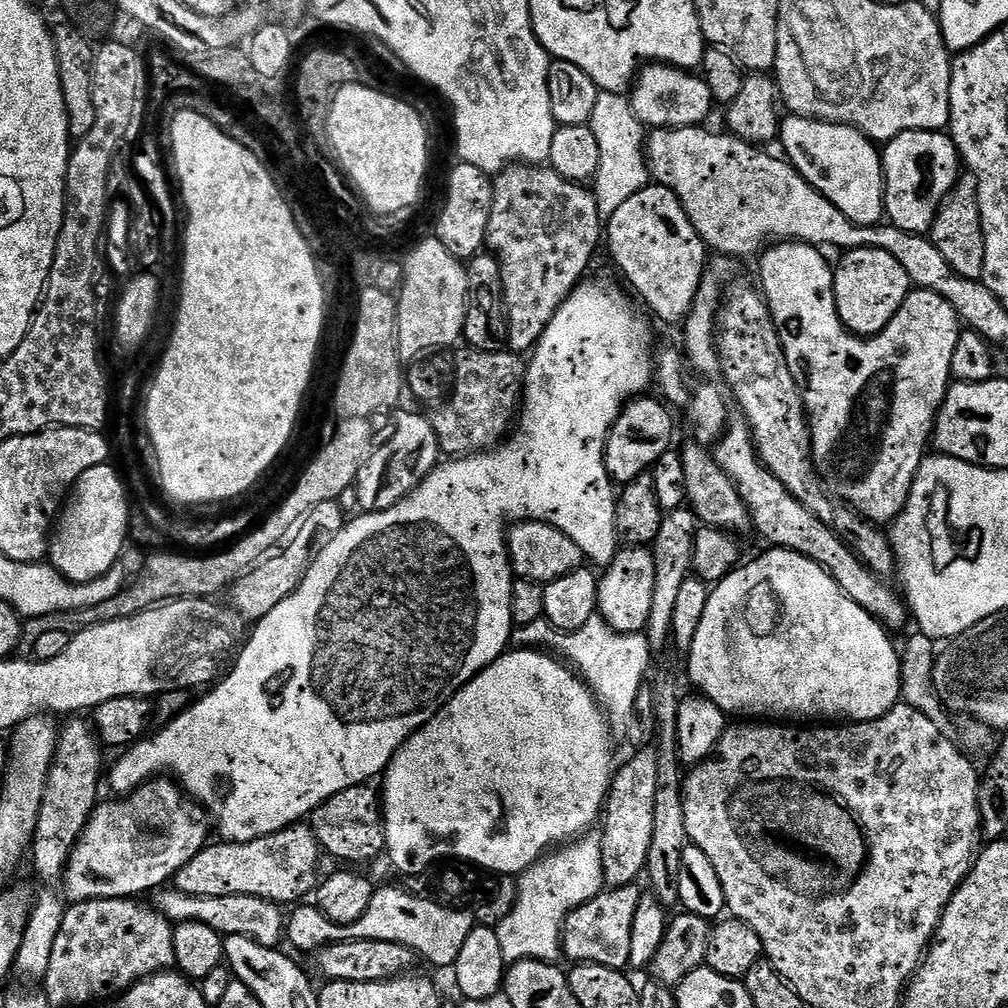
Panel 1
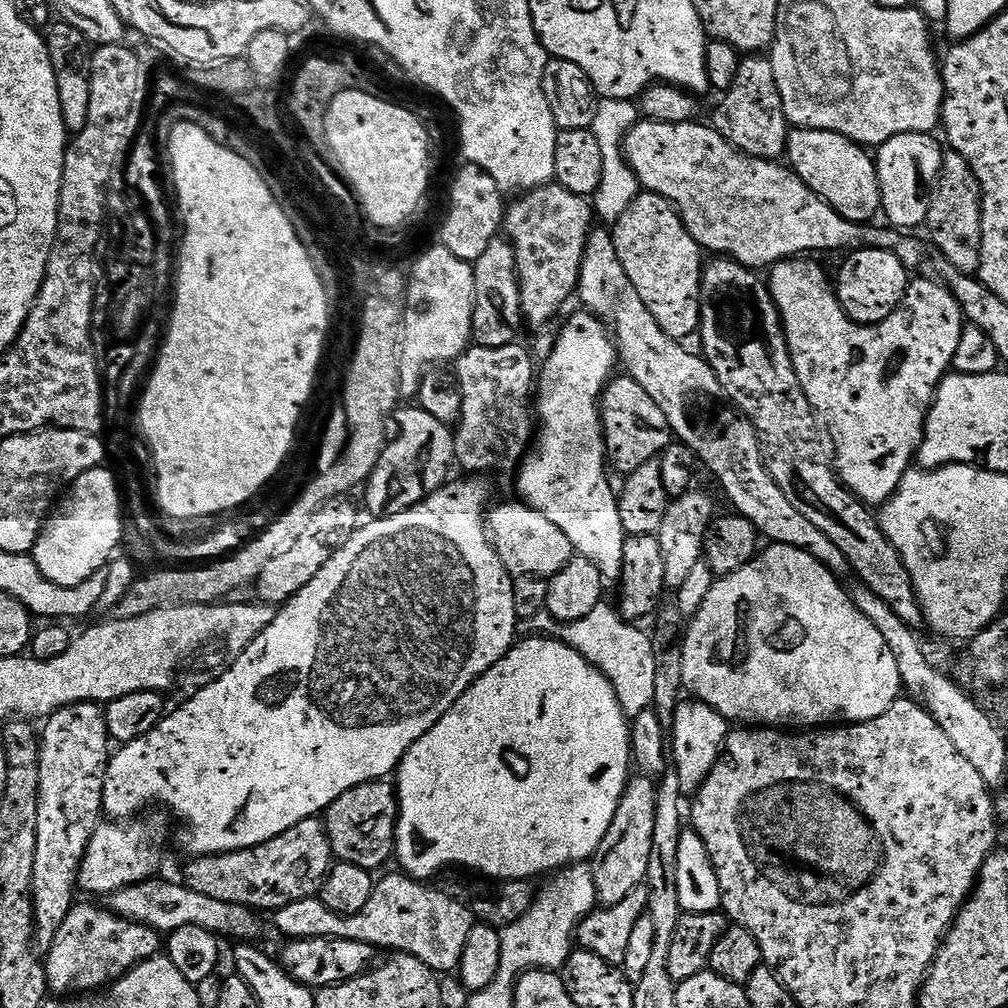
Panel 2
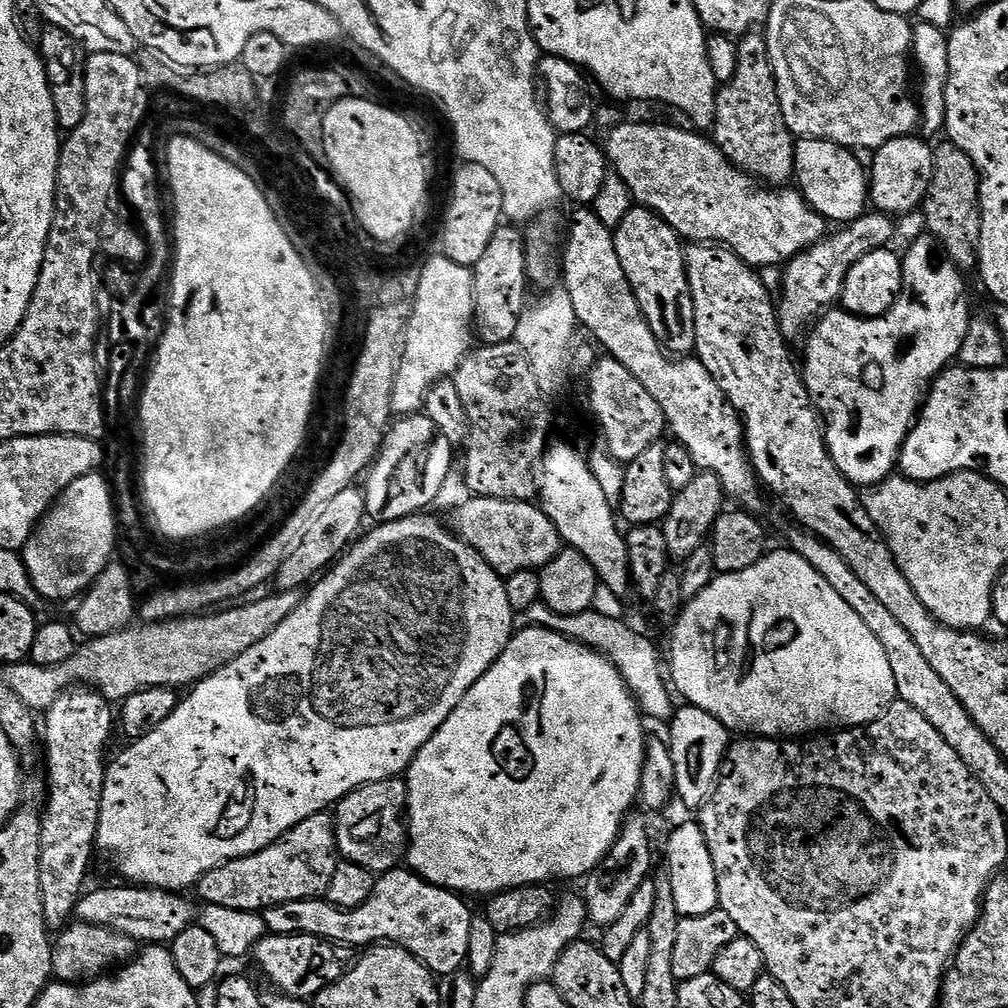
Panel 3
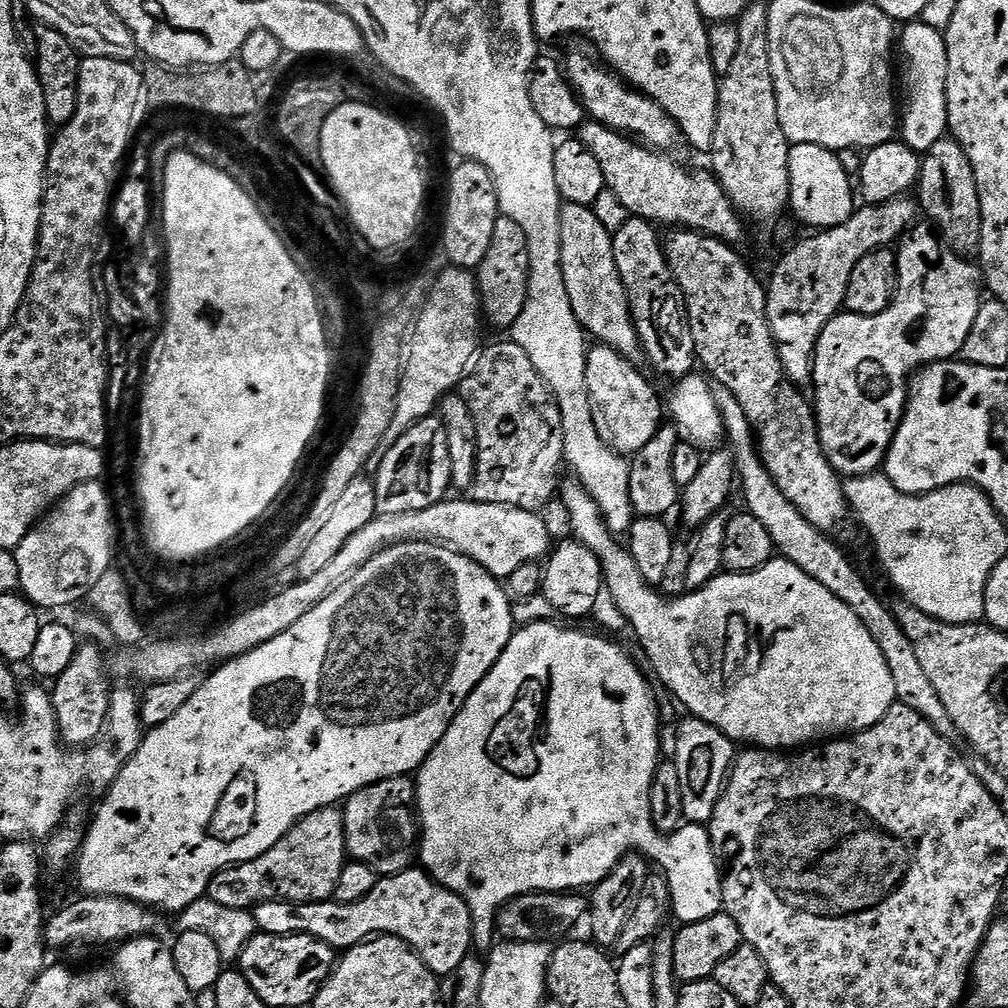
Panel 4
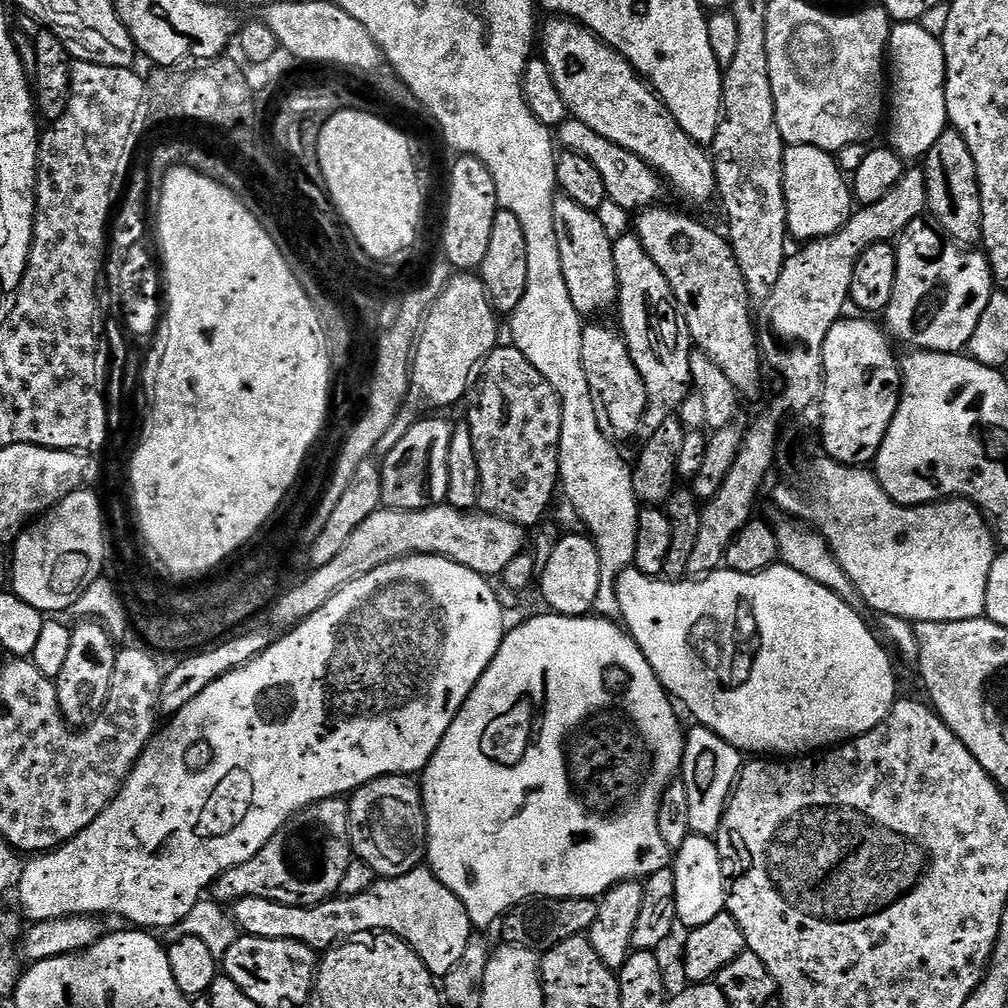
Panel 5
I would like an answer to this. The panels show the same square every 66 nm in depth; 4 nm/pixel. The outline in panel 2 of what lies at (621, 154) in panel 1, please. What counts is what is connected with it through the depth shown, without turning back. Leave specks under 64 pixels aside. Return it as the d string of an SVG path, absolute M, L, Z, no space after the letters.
M600 100L598 114L594 114L592 133L598 138L598 147L602 149L602 182L598 186L595 196L590 203L594 209L594 216L601 225L611 226L626 214L630 204L642 191L638 178L632 173L631 166L624 157L624 139L626 134L641 119L642 112L631 100Z

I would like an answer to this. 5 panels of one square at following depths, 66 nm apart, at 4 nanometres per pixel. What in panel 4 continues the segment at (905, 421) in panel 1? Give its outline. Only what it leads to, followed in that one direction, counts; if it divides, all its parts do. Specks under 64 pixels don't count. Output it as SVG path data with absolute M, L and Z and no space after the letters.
M917 222L911 225L908 231L900 237L895 254L896 291L892 294L892 301L889 302L888 308L882 310L882 314L874 314L873 316L859 316L847 310L841 311L822 330L822 334L818 338L818 346L816 347L816 359L812 361L812 384L814 385L814 389L816 388L814 411L816 423L820 429L820 444L824 448L824 453L827 454L833 468L844 478L870 476L883 465L884 459L888 456L888 447L892 445L894 434L904 417L904 409L908 406L910 377L929 364L938 364L941 360L951 360L959 357L962 346L966 342L966 334L970 334L970 326L974 326L974 318L978 318L978 310L982 303L982 295L980 296L980 288L982 292L981 269L971 259L953 252L944 243L940 233L936 231L931 223Z

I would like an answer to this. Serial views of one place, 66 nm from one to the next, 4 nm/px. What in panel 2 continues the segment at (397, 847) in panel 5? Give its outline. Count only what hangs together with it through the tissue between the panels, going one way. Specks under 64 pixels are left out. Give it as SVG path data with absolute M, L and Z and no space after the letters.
M391 779L371 780L354 786L354 790L346 790L346 794L339 796L322 816L333 857L337 861L362 866L368 872L375 873L376 868L382 867L388 859L393 859L396 851L396 820L399 817L400 803L396 800L396 786Z

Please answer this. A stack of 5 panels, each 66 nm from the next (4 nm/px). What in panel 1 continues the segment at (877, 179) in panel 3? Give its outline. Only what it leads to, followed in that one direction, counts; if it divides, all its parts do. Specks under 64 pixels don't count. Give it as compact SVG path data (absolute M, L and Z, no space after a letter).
M914 130L898 134L882 148L884 162L884 210L895 228L927 233L936 211L962 175L962 161L956 143L947 131Z

